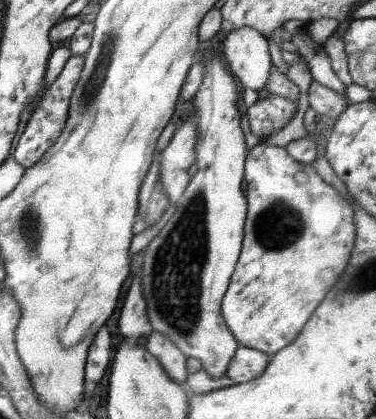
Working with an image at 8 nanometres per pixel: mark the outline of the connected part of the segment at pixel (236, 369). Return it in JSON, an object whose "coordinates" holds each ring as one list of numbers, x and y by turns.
{"coordinates":[[239,344,234,357,230,359,226,375,237,384,250,382,262,375,269,358,262,351]]}

